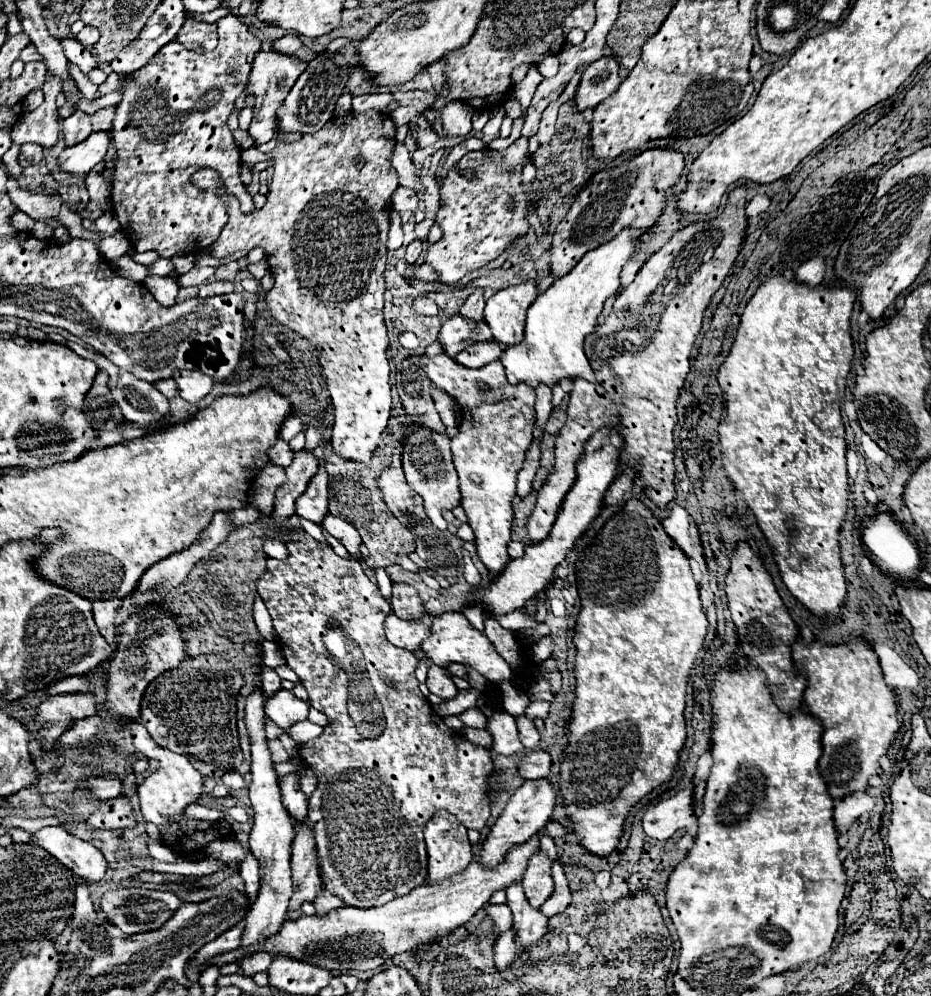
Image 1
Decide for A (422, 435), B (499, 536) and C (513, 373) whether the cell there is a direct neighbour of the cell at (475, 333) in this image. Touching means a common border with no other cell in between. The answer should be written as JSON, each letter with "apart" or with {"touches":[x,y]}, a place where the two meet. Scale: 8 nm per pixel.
{"A":"apart","B":{"touches":[447,354]},"C":"apart"}

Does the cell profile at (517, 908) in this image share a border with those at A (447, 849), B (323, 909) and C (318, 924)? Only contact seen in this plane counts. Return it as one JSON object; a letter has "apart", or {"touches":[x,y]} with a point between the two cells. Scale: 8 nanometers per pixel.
{"A":"apart","B":"apart","C":{"touches":[512,885]}}

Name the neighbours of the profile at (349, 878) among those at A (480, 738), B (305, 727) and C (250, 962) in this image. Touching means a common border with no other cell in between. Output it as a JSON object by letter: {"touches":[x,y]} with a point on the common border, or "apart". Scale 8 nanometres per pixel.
{"A":{"touches":[472,742]},"B":{"touches":[313,738]},"C":"apart"}

